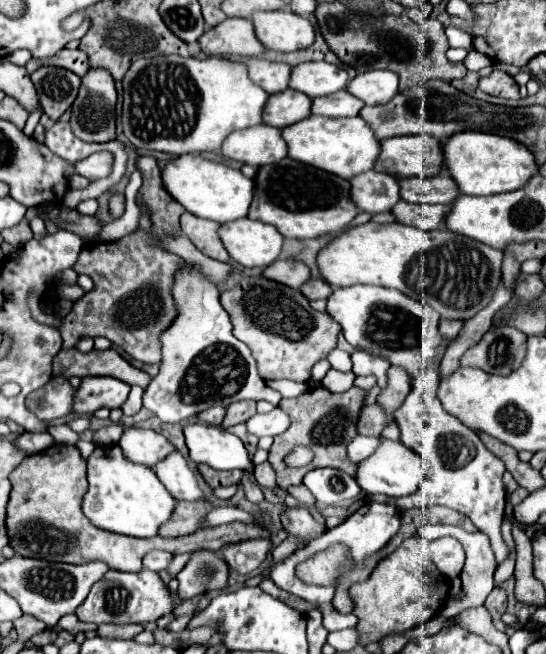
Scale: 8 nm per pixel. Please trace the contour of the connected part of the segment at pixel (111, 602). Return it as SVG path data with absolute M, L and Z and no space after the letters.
M108 570L102 580L98 580L88 598L78 606L76 616L82 622L94 622L94 624L130 624L130 622L154 622L156 618L164 616L170 612L170 594L166 584L156 572L150 570L140 570L136 574L130 572L118 572L118 570Z

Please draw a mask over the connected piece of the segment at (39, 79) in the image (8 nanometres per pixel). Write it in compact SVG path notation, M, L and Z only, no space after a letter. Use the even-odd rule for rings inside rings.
M42 66L32 72L30 78L44 112L52 120L58 120L72 106L80 90L80 78L74 72L56 66Z

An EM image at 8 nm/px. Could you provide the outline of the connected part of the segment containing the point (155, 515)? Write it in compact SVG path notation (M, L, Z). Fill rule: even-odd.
M118 444L98 446L88 458L88 482L90 488L82 502L82 512L86 518L108 532L126 534L134 538L152 538L158 536L162 524L172 518L176 500L160 484L154 470L142 464L130 462Z

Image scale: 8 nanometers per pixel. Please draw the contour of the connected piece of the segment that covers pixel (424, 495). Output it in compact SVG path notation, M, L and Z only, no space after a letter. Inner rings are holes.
M366 284L336 288L328 298L326 312L342 326L342 332L352 346L358 346L374 356L384 356L390 364L402 366L412 374L412 392L394 412L394 420L400 428L400 440L428 462L430 472L416 494L396 498L394 506L400 510L424 506L448 506L458 510L490 538L496 560L504 560L508 554L508 548L500 536L506 504L506 492L502 486L504 464L468 426L460 424L456 416L448 414L436 396L438 364L434 364L434 358L436 348L444 342L438 334L440 314L428 304L412 300L398 290Z

